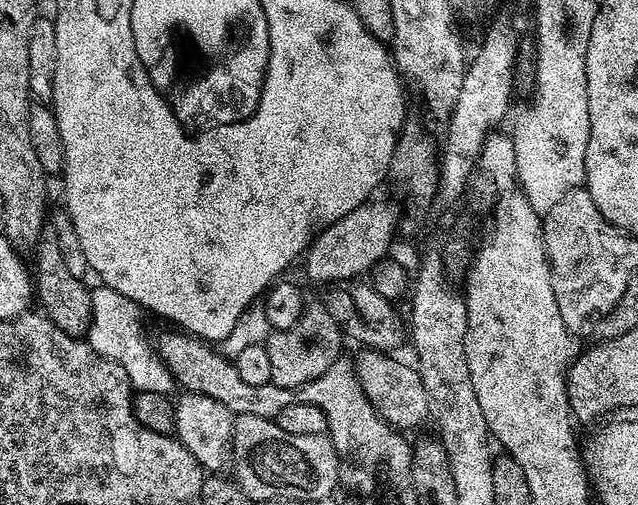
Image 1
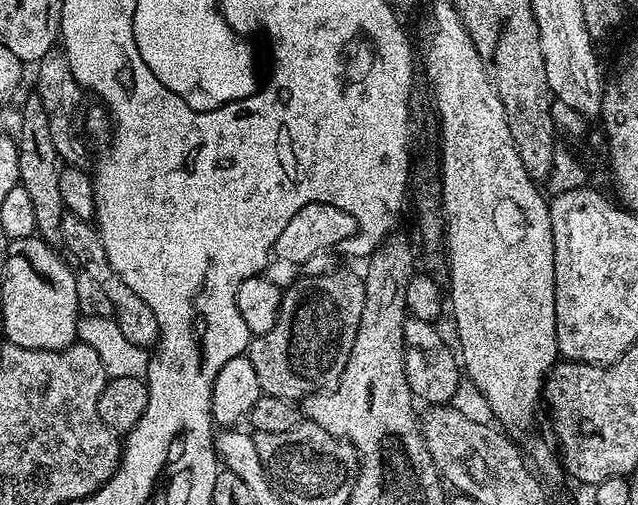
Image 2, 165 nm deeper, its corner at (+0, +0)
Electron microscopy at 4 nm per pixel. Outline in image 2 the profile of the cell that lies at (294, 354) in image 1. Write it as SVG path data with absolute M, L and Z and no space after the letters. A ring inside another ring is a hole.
M337 270L321 276L301 275L295 284L285 287L280 297L278 322L274 322L274 327L266 330L266 334L255 337L246 353L250 362L254 362L261 393L299 402L313 392L335 388L342 370L346 370L350 350L354 350L354 338L358 334L358 322L362 322L365 302L364 277L359 271Z

